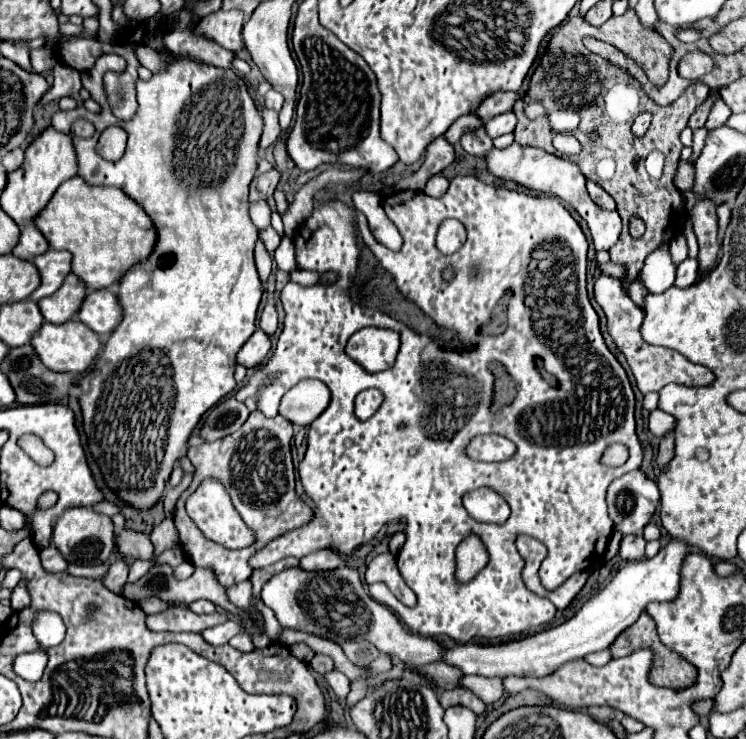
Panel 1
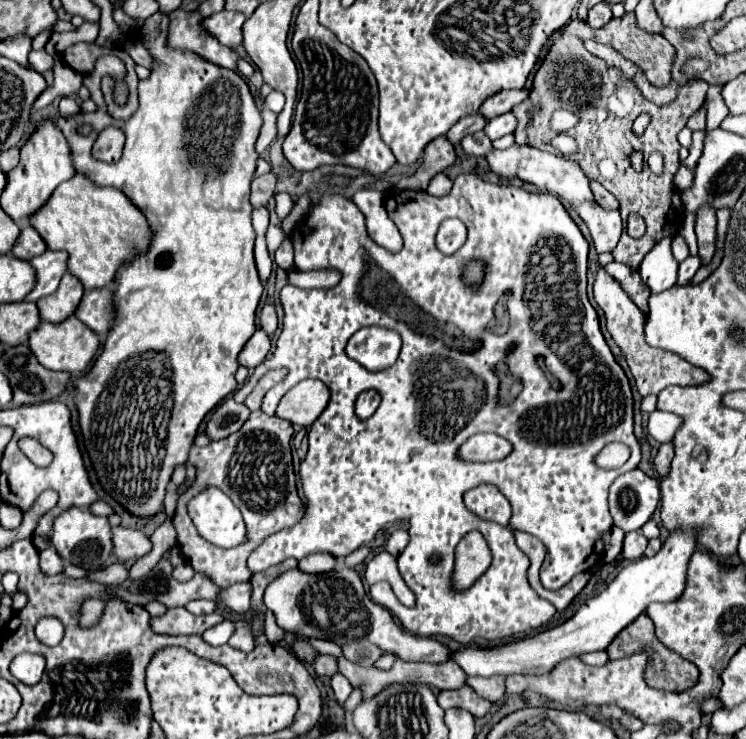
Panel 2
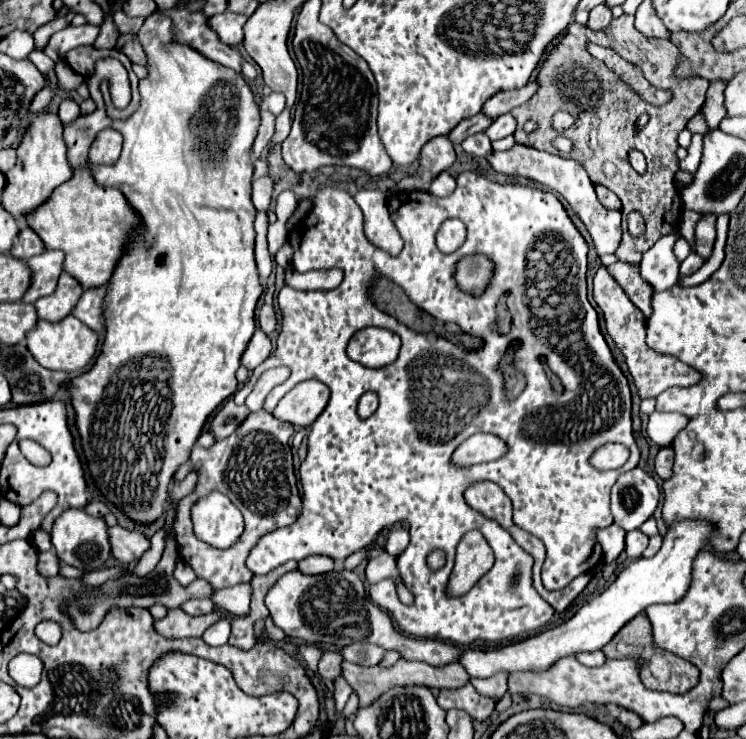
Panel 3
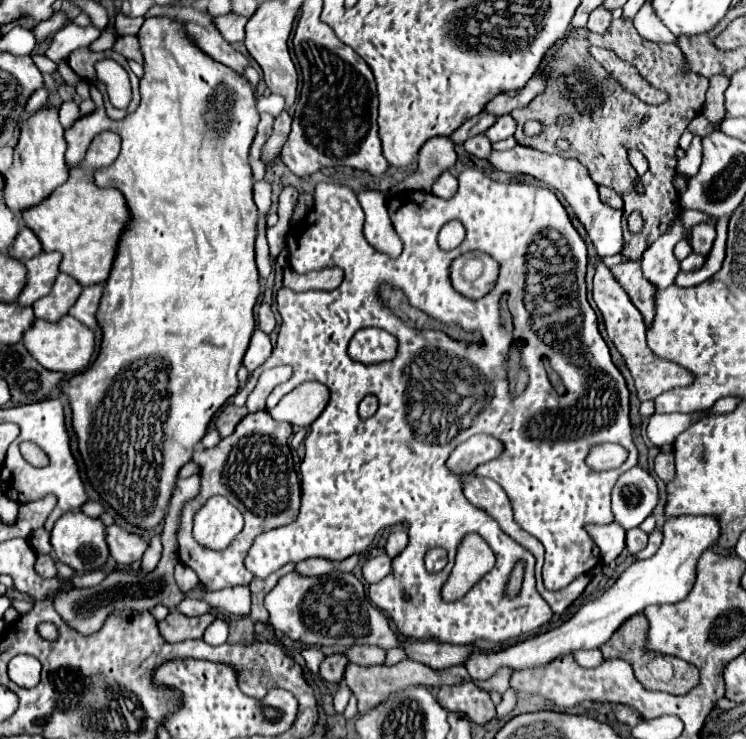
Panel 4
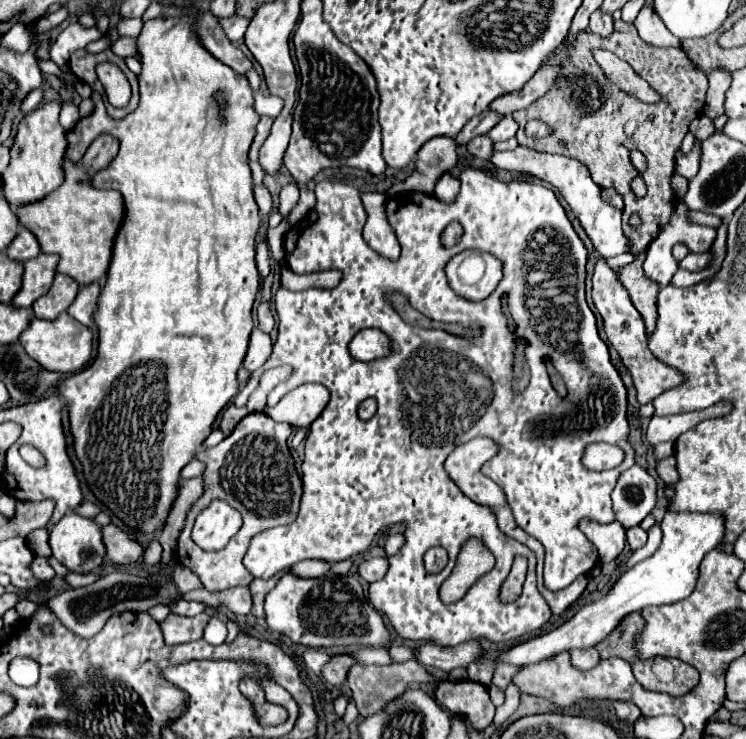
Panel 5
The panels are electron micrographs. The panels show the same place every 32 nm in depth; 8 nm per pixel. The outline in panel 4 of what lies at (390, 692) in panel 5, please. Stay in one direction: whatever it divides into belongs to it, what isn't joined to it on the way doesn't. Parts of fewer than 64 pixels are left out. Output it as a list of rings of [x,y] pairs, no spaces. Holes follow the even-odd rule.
[[[402,660],[394,666],[358,666],[358,664],[348,664],[346,666],[346,684],[352,690],[352,694],[358,700],[358,710],[360,714],[366,714],[374,708],[378,708],[390,694],[404,690],[408,686],[440,686],[440,684],[462,684],[464,680],[470,680],[468,672],[464,666],[448,668],[444,672],[436,672],[416,660]]]

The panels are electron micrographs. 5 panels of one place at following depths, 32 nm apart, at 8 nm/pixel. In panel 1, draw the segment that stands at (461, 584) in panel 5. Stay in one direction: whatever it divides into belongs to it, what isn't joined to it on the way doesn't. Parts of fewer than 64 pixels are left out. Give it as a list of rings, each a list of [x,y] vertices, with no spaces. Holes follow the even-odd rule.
[[[476,534],[464,538],[456,548],[456,580],[460,584],[468,584],[478,572],[486,568],[488,552],[484,548],[484,542]]]

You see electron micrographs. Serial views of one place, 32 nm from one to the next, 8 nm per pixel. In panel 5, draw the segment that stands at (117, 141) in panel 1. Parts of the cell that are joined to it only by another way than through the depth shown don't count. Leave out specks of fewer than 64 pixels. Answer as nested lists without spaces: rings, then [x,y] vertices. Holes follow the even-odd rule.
[[[112,136],[96,138],[79,164],[64,160],[64,164],[62,164],[64,182],[60,184],[60,188],[56,188],[56,192],[50,192],[48,196],[44,196],[44,200],[36,200],[36,202],[26,204],[26,206],[16,210],[16,216],[18,216],[20,224],[24,228],[28,228],[36,236],[36,240],[40,244],[40,250],[46,252],[46,254],[58,254],[60,256],[56,270],[70,276],[70,278],[74,278],[78,284],[96,282],[98,278],[102,278],[106,274],[106,268],[110,264],[110,254],[112,254],[112,242],[114,242],[114,236],[116,236],[116,232],[120,228],[120,222],[122,222],[122,216],[124,216],[122,196],[116,190],[96,190],[96,188],[92,188],[86,182],[86,176],[82,176],[80,167],[85,168],[86,174],[89,175],[88,178],[91,180],[98,170],[106,168],[110,164],[118,152],[119,142],[116,142],[116,138],[112,138]]]

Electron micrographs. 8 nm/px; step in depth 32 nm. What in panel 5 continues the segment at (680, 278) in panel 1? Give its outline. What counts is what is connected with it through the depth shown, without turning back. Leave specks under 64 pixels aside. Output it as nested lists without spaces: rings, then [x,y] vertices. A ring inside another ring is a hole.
[[[708,250],[708,252],[702,252],[702,254],[688,254],[682,262],[680,262],[680,268],[686,268],[690,272],[700,272],[704,268],[710,268],[714,260],[714,252]]]

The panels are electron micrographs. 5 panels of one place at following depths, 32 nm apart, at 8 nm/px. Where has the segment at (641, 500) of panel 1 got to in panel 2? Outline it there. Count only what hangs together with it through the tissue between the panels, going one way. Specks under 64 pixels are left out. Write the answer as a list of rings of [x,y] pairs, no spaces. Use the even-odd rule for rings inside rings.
[[[640,468],[630,470],[614,480],[610,486],[610,514],[614,524],[624,532],[640,530],[648,522],[658,506],[660,488],[654,478]]]

